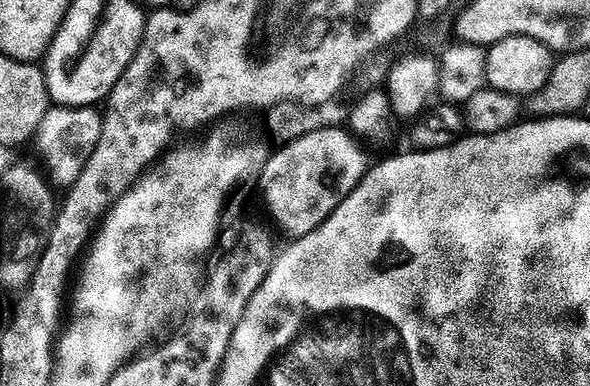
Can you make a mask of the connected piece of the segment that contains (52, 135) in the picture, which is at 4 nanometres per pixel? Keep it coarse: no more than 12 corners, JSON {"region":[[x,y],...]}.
{"region":[[53,105],[35,134],[54,186],[79,179],[102,114]]}

